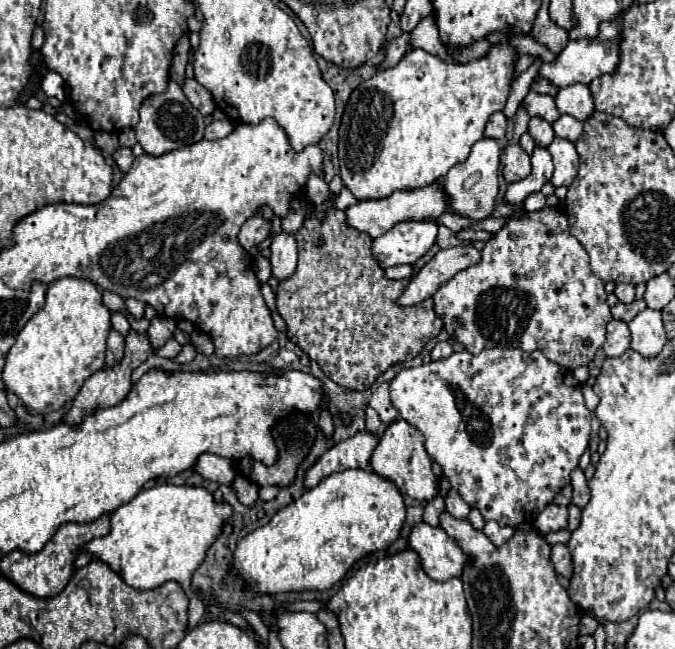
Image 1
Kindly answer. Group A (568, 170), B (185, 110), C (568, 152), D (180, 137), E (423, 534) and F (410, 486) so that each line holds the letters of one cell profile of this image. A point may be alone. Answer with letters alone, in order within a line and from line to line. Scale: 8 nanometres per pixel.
A C
B D
E
F

